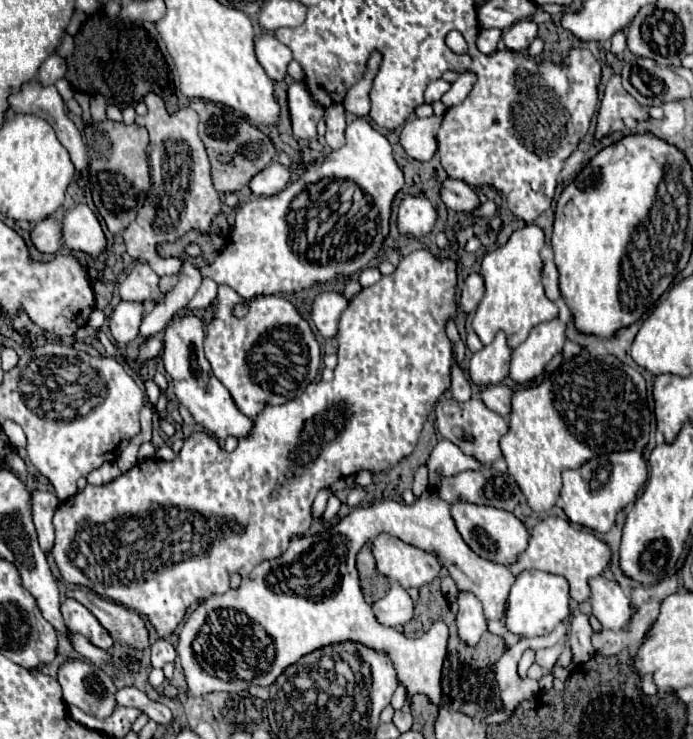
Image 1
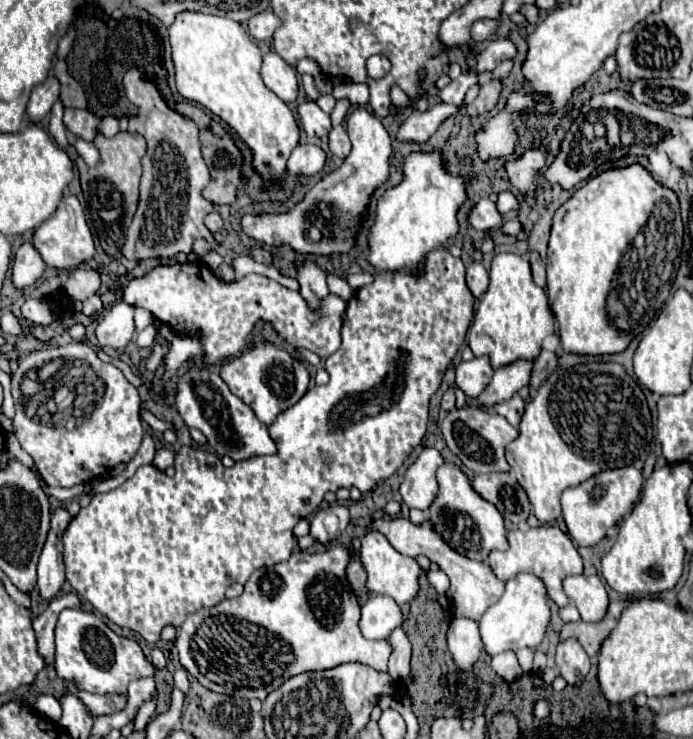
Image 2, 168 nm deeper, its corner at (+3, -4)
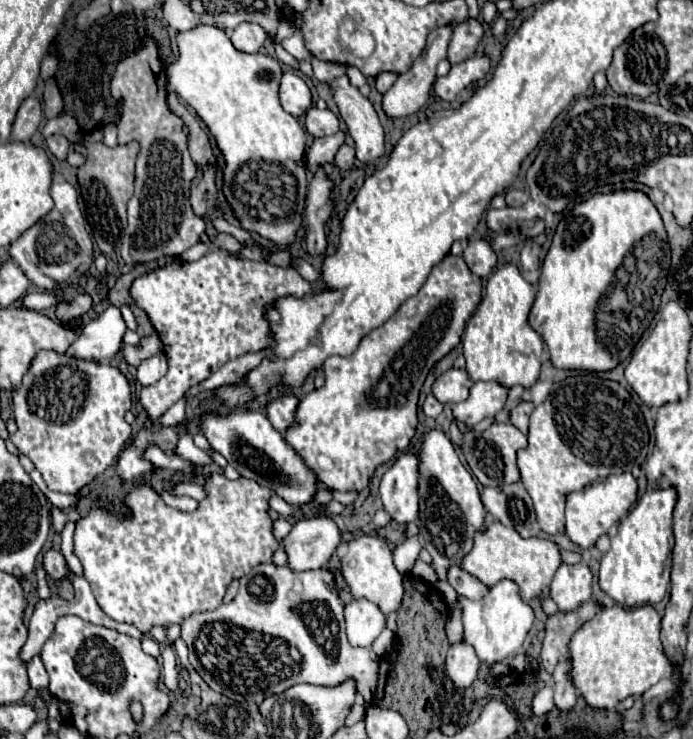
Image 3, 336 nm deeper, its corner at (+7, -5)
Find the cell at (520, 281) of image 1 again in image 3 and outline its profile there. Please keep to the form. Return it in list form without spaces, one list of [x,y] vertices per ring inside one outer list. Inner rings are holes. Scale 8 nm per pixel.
[[[511,262],[501,264],[485,284],[485,296],[465,326],[463,356],[473,380],[495,380],[507,388],[521,384],[531,388],[539,376],[543,338],[529,326],[529,312],[535,302],[535,288]]]

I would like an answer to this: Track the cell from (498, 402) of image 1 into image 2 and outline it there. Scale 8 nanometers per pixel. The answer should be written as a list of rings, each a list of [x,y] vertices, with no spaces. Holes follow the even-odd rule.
[[[513,395],[509,401],[495,405],[495,411],[499,415],[503,415],[511,425],[519,427],[519,421],[521,421],[521,415],[523,415],[523,407],[525,407],[525,401],[519,395]]]

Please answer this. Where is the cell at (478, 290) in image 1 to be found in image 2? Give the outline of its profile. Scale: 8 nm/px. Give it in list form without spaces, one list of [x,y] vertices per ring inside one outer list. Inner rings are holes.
[[[475,261],[467,267],[467,285],[471,289],[471,293],[479,299],[485,291],[487,291],[487,285],[489,285],[489,273],[487,269],[483,267],[481,261]]]

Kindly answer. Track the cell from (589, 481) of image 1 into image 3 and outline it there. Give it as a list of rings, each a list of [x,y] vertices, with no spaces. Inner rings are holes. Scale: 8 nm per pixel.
[[[623,472],[617,476],[607,476],[605,480],[593,482],[583,490],[571,492],[565,502],[565,532],[573,544],[579,548],[591,548],[601,534],[607,534],[613,524],[617,524],[623,516],[627,516],[631,504],[637,498],[637,480],[631,472]]]

